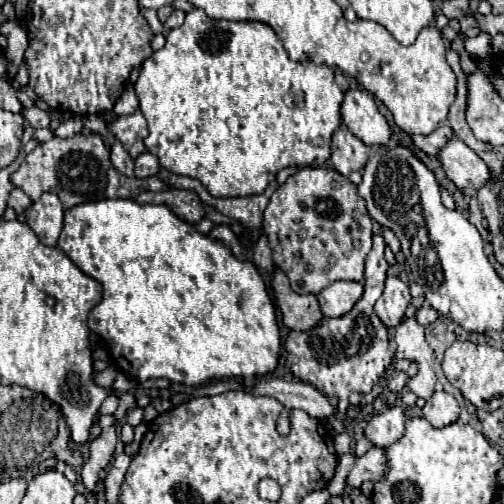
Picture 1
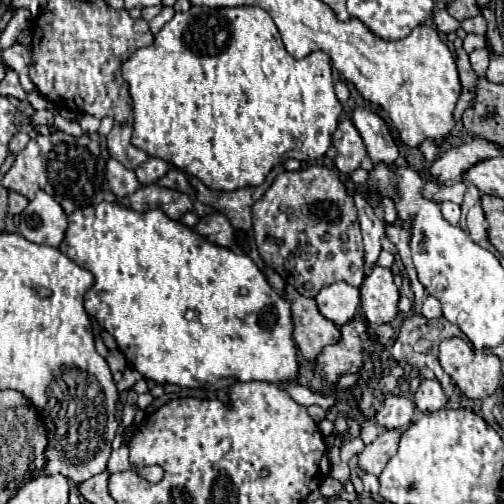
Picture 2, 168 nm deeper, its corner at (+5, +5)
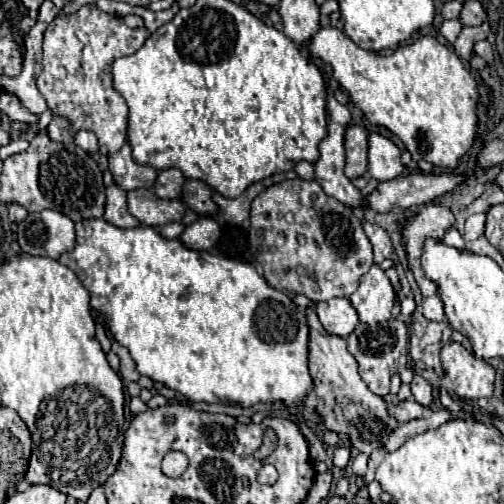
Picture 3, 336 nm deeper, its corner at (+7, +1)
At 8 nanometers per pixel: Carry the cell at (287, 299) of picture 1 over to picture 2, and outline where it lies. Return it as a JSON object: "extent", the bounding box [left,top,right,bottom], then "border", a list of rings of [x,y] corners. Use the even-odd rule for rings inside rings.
{"extent":[287,285,341,361],"border":[[[287,285],[287,297],[293,309],[293,337],[297,341],[297,347],[307,361],[317,361],[325,345],[335,345],[341,341],[339,327],[319,313],[315,299],[303,297],[291,285]]]}

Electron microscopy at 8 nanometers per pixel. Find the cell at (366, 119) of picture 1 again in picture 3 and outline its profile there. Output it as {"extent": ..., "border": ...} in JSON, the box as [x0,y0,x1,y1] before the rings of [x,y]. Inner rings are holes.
{"extent":[369,133,403,181],"border":[[[369,133],[369,175],[377,181],[391,181],[403,173],[399,147],[377,133]]]}

